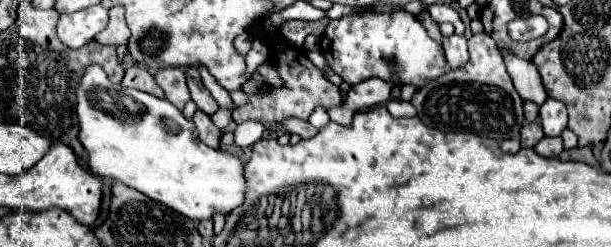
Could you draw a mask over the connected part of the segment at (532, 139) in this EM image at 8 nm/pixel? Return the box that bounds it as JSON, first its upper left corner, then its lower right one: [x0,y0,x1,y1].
[520,120,544,148]

